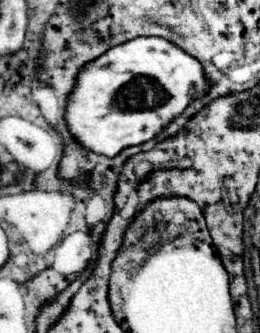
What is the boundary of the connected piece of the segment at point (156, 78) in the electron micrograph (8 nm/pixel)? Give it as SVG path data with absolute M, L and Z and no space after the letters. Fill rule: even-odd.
M134 38L112 46L108 52L104 52L104 56L98 56L92 60L92 64L84 64L84 68L80 68L76 74L76 84L68 94L64 122L72 138L82 148L112 158L128 146L136 146L154 138L172 118L182 114L182 110L194 98L206 94L206 90L208 84L196 58L188 56L184 50L164 38Z

